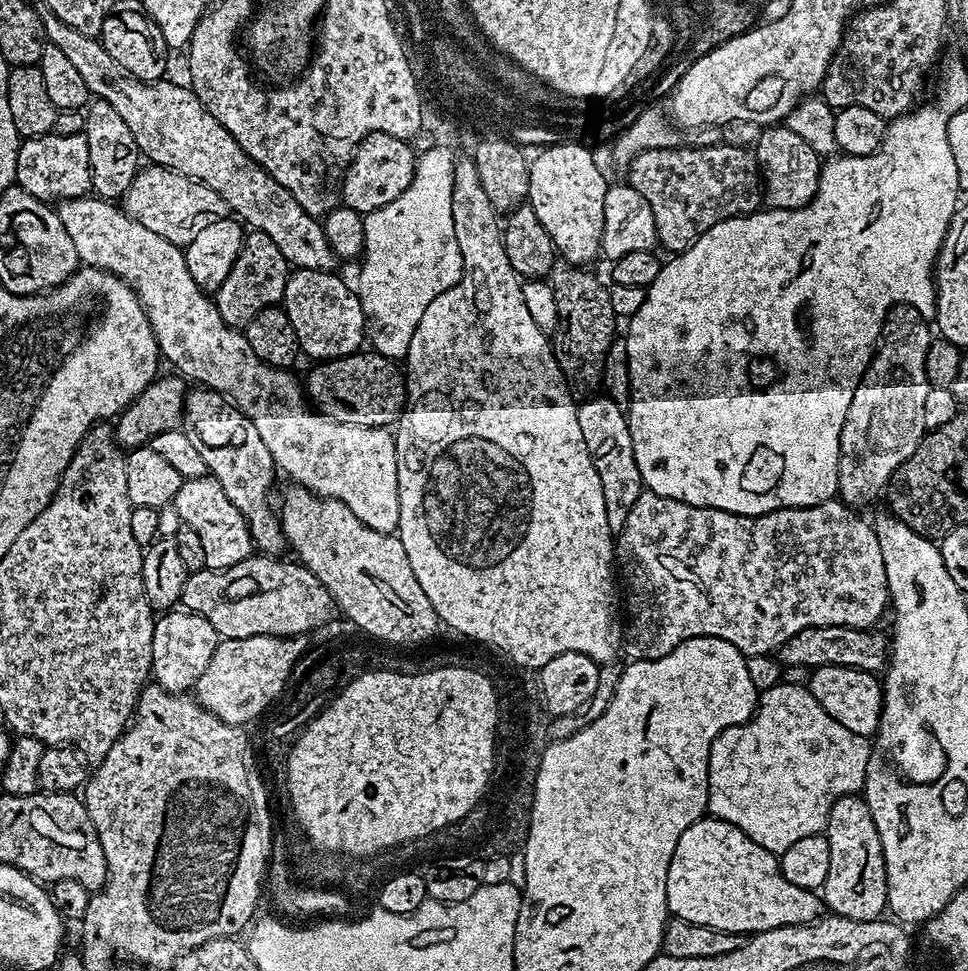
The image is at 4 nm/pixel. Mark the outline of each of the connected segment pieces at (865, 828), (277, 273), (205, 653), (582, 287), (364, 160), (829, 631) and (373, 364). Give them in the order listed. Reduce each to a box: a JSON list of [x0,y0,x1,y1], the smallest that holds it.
[[822,795,888,920],[214,231,290,330],[151,610,221,694],[550,262,618,394],[338,132,417,214],[778,626,890,673],[306,350,406,428]]

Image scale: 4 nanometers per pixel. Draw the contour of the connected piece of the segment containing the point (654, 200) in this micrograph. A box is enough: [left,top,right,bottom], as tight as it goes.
[626,144,762,254]

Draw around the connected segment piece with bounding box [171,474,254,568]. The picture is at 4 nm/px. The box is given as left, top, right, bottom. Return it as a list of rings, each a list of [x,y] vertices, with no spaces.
[[[211,474],[185,480],[178,494],[172,499],[171,507],[178,510],[181,524],[190,526],[198,538],[202,538],[202,550],[206,554],[205,568],[229,568],[253,555],[254,545],[248,523],[244,516],[226,498],[226,490],[218,486]]]

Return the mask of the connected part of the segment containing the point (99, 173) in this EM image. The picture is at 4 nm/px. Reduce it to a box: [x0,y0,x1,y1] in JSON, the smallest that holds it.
[83,99,142,201]

